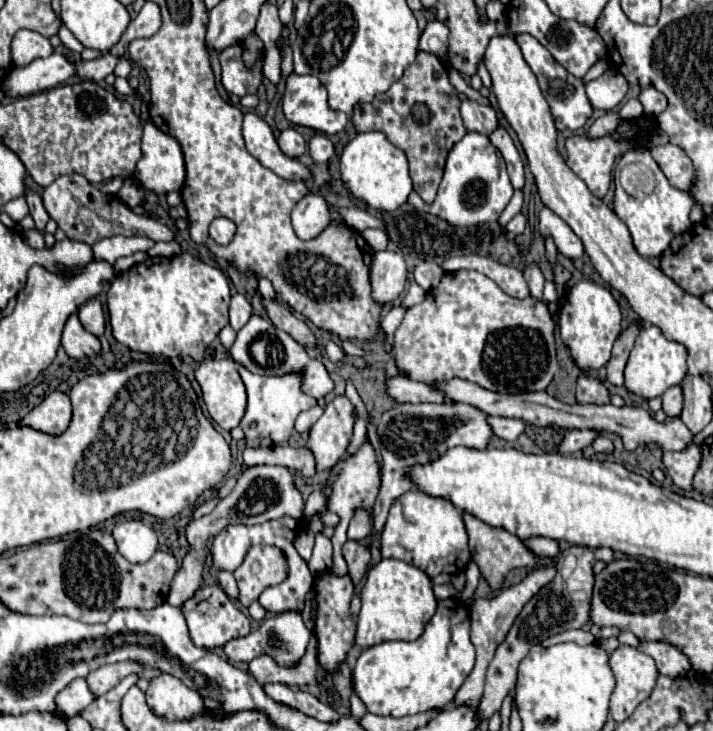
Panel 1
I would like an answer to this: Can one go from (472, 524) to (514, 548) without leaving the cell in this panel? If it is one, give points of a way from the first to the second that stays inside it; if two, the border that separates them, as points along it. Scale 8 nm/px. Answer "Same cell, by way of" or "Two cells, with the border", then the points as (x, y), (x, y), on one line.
Same cell, by way of (514, 545)

